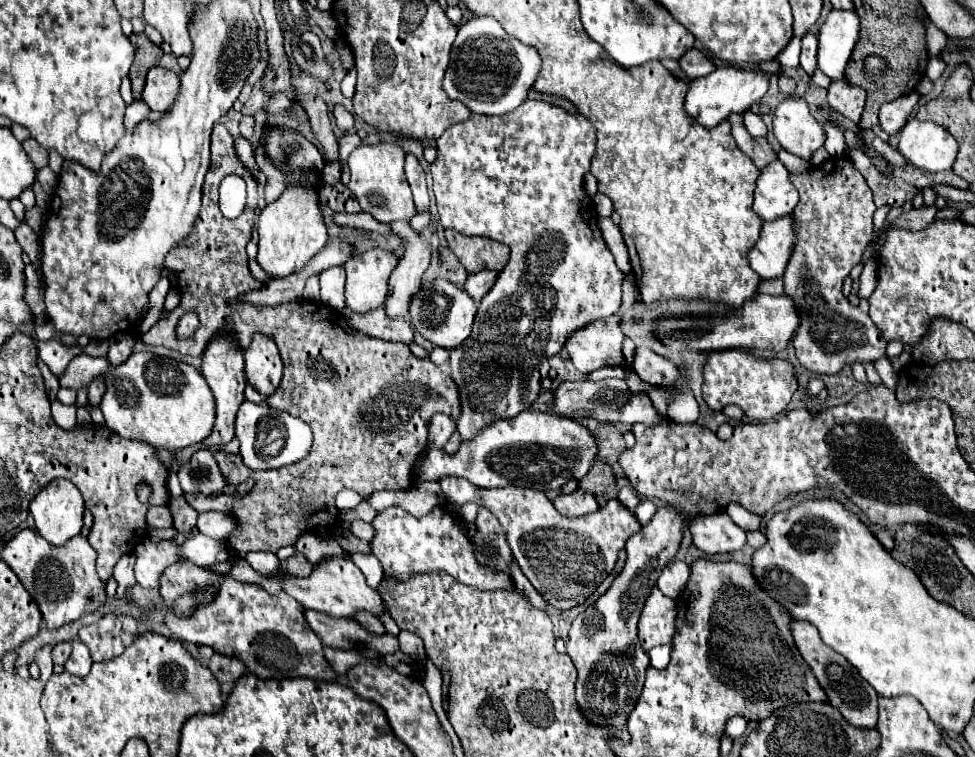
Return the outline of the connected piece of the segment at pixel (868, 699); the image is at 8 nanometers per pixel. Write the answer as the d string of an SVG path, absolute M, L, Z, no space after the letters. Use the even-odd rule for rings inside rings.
M792 619L790 631L794 637L794 643L804 657L804 661L810 665L814 677L822 685L822 689L828 693L828 703L838 707L840 713L846 717L848 723L860 727L860 729L874 729L878 721L878 695L876 691L858 675L858 671L836 651L826 647L818 635L818 629L812 623Z

